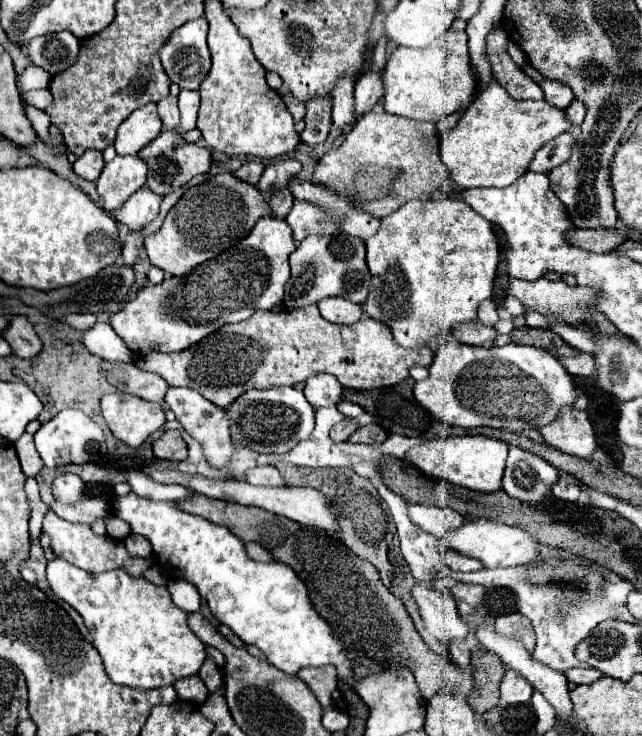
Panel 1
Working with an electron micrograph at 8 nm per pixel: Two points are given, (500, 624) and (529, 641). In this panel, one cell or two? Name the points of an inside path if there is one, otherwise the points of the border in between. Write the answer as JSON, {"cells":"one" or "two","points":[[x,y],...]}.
{"cells":"one","points":[[517,632]]}

